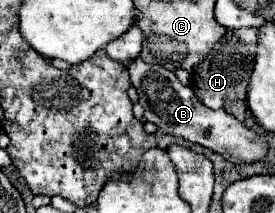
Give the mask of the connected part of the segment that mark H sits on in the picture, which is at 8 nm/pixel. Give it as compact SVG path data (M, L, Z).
M258 29L226 31L226 35L212 47L208 57L192 71L192 89L204 101L204 105L208 105L210 109L222 107L240 121L246 119L248 115L246 89L250 73L254 69L256 49L258 49Z

